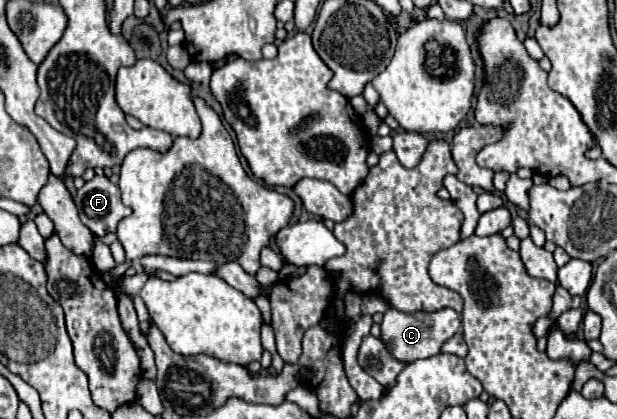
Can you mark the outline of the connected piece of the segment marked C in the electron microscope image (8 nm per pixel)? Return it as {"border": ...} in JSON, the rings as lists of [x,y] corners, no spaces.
{"border":[[[388,304],[388,310],[384,312],[384,320],[380,328],[380,339],[389,348],[392,356],[398,358],[400,362],[410,364],[418,358],[430,358],[430,356],[440,354],[442,344],[460,330],[460,314],[452,308],[442,308],[440,312],[406,314],[406,312],[394,310],[394,306]]]}

